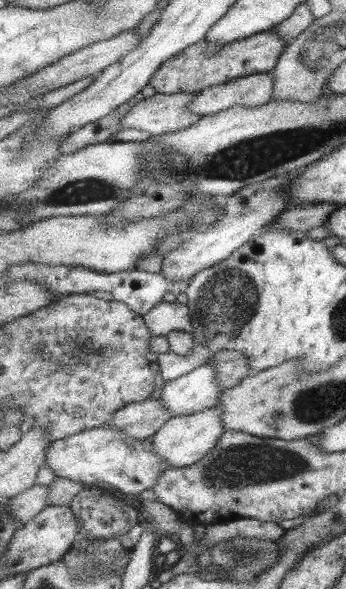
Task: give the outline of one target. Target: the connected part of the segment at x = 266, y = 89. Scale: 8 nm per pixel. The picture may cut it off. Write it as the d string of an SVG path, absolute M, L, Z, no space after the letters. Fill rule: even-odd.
M275 71L231 80L202 90L195 96L195 102L191 102L191 111L195 111L197 115L210 116L239 105L261 107L273 101L275 84Z

